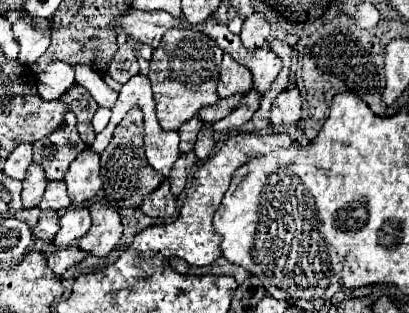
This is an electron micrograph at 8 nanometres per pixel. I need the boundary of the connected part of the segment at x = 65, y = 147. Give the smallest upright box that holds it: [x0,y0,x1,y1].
[33,110,85,180]

